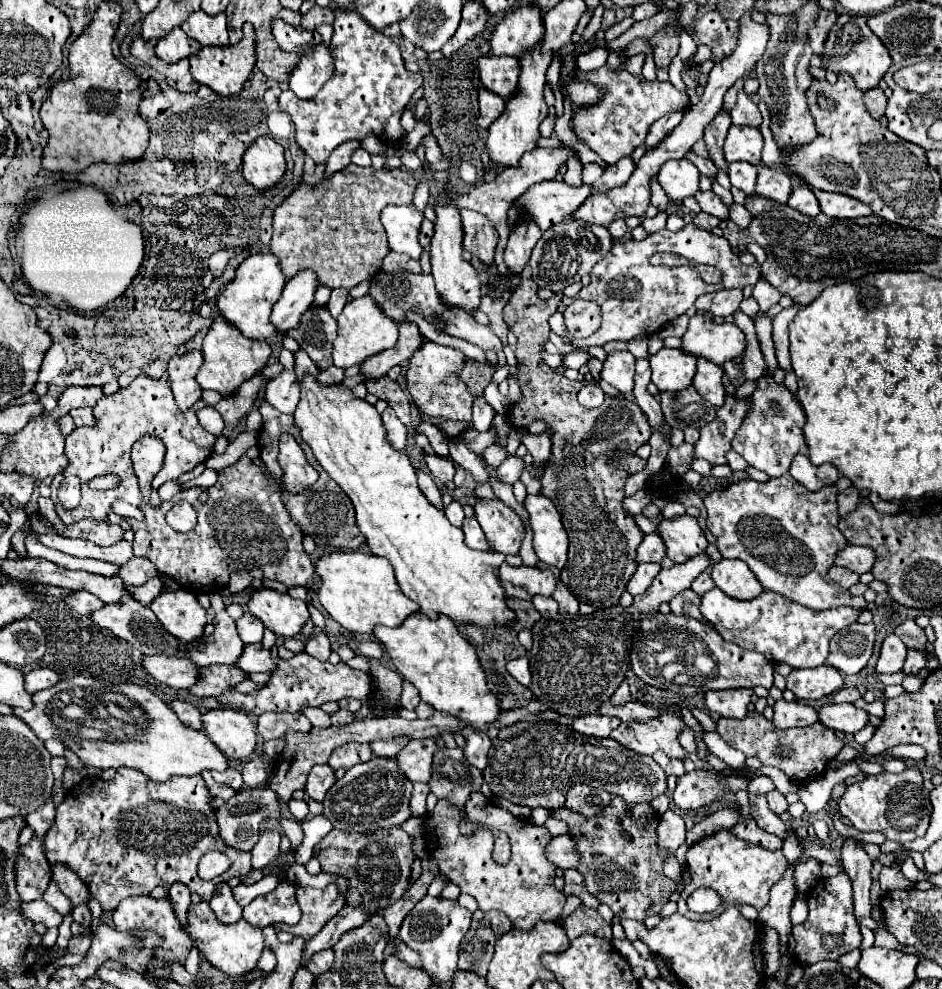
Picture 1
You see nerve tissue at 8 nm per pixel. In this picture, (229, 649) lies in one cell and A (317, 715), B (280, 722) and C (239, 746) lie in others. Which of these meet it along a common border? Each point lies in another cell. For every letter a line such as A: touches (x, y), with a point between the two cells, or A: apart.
A: apart
B: apart
C: apart

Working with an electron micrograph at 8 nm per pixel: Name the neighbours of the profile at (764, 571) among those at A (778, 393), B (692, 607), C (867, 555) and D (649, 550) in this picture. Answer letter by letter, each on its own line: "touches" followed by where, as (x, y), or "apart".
A: touches (780, 475)
B: apart
C: touches (838, 554)
D: apart

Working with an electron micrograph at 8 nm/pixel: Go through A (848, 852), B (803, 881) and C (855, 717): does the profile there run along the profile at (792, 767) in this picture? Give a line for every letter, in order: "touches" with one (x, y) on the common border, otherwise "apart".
A: apart
B: apart
C: touches (826, 725)

